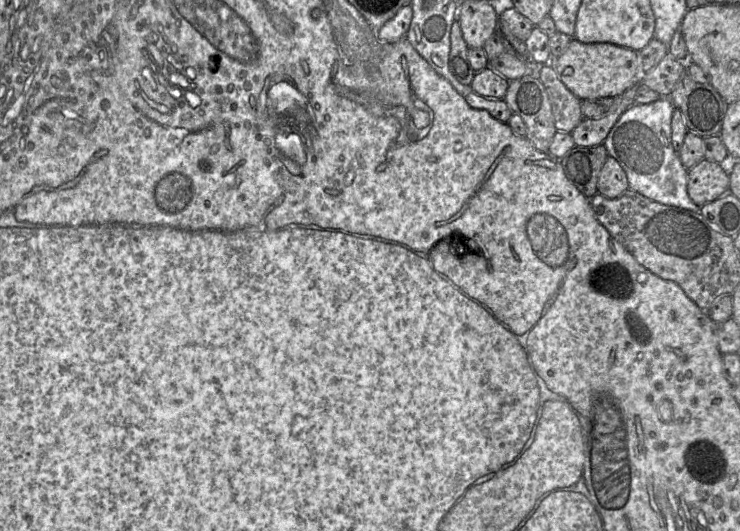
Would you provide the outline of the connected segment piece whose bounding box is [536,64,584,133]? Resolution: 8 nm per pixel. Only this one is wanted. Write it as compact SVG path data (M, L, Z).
M552 64L538 67L536 75L548 93L557 131L571 133L584 119L582 100L563 84Z

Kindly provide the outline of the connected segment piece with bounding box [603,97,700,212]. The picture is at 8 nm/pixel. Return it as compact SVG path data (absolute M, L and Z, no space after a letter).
M661 97L655 102L651 102L648 104L633 104L631 107L629 107L617 120L613 128L610 130L607 138L605 139L603 145L607 149L608 155L616 159L619 164L622 166L623 170L625 171L629 183L629 188L642 194L643 196L646 196L647 198L650 198L656 202L659 202L661 204L669 205L669 206L675 206L678 208L683 208L695 212L700 211L700 206L698 206L696 203L693 202L693 200L690 198L687 192L687 183L688 183L688 169L682 164L679 153L677 153L674 150L673 143L672 143L672 116L673 112L675 110L675 107L669 97Z

